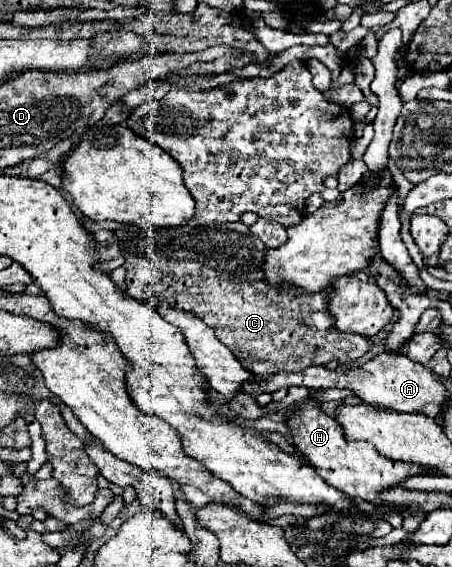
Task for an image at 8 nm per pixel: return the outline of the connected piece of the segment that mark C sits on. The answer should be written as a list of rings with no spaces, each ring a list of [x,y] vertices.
[[[242,222],[168,230],[130,226],[116,230],[116,236],[126,258],[128,294],[138,300],[156,298],[196,314],[254,376],[268,378],[280,370],[300,372],[310,366],[326,366],[332,360],[346,366],[372,348],[372,342],[360,334],[332,330],[324,292],[300,294],[288,286],[268,286],[260,274],[266,246]]]

